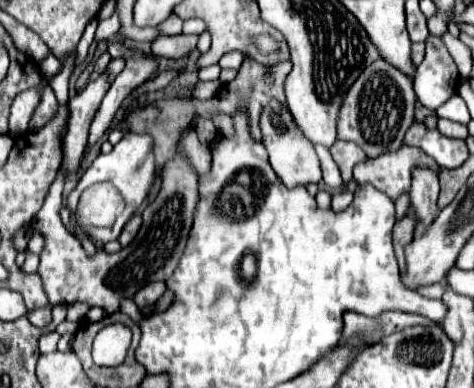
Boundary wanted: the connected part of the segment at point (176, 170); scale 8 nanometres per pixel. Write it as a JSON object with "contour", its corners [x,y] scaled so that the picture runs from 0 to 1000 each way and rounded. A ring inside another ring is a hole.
{"contour":[[[378,394],[357,415],[340,451],[340,492],[331,497],[327,518],[310,528],[302,544],[302,580],[289,611],[259,637],[251,652],[230,657],[209,647],[196,668],[179,652],[167,616],[150,606],[124,559],[124,534],[133,523],[133,430],[116,456],[82,554],[74,554],[74,575],[65,585],[91,606],[91,647],[82,657],[82,714],[91,724],[91,745],[108,786],[124,781],[158,781],[179,776],[192,791],[213,791],[226,807],[251,802],[251,776],[259,765],[281,765],[285,750],[306,740],[319,724],[348,724],[365,709],[386,642],[390,621],[407,575],[407,549],[416,528],[416,451],[407,425],[382,405]]]}

